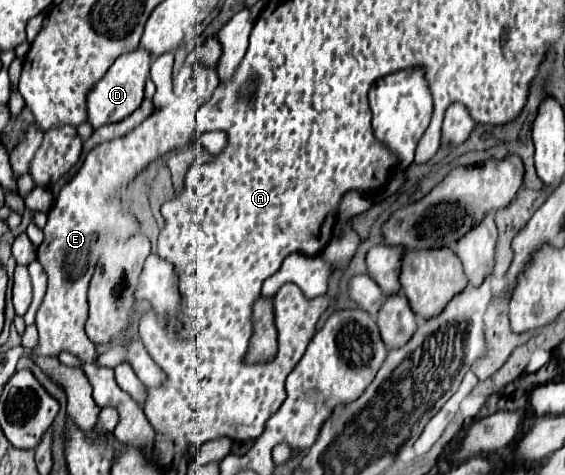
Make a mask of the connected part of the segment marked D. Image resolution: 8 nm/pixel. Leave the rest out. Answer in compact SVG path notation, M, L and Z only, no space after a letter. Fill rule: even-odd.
M139 46L137 50L125 52L111 64L107 74L95 84L95 88L87 96L89 122L93 124L93 128L99 128L109 122L119 122L139 108L139 104L143 102L143 90L145 90L145 80L149 78L151 62L153 62L151 52Z

